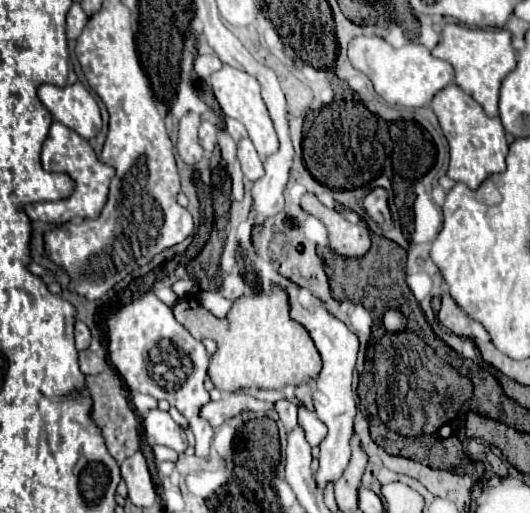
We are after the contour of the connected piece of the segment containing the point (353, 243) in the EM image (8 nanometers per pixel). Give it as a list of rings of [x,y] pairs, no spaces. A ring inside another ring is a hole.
[[[315,194],[301,198],[301,208],[319,218],[329,232],[329,246],[341,256],[363,256],[369,246],[369,228],[365,224],[347,222],[337,210],[323,206]]]

